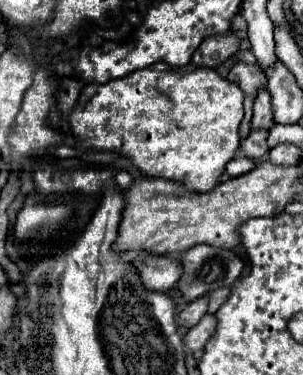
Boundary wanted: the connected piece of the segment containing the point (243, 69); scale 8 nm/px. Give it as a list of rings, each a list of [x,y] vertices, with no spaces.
[[[236,62],[228,74],[228,80],[230,82],[236,82],[240,84],[240,88],[244,90],[246,94],[246,100],[244,100],[244,120],[242,120],[242,138],[246,138],[246,134],[250,132],[250,118],[252,118],[252,104],[258,96],[258,92],[264,88],[266,84],[266,76],[260,74],[260,68],[258,66],[252,66],[252,64],[246,64],[246,62]]]

